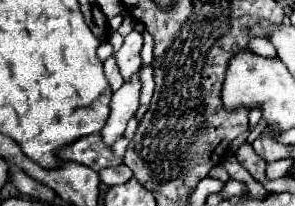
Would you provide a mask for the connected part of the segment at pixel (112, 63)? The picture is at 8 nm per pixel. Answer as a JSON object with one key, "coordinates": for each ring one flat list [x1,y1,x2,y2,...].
{"coordinates":[[113,51,113,55,103,65,105,65,105,77,109,81,109,87,115,91,117,87,123,85,123,77,121,77,121,73,117,69,117,61,115,61,115,51]]}

